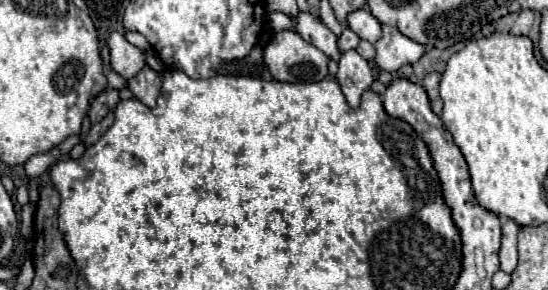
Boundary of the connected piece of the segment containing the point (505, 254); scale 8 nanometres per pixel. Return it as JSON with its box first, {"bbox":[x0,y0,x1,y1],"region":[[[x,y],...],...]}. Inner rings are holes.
{"bbox":[499,218,519,274],"region":[[[503,218],[503,238],[501,238],[499,262],[501,262],[501,270],[507,274],[511,274],[517,266],[517,232],[519,232],[519,226],[513,220]]]}

